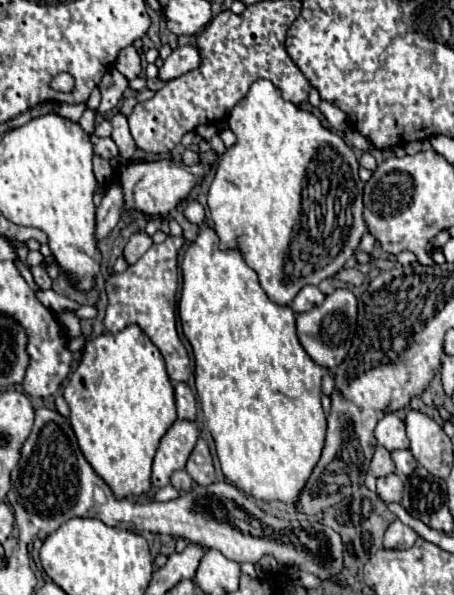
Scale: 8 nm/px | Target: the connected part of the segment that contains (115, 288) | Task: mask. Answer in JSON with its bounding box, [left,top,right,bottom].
[104,236,192,382]

